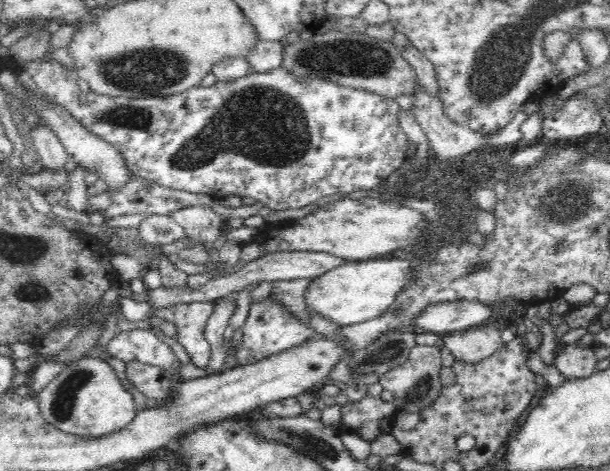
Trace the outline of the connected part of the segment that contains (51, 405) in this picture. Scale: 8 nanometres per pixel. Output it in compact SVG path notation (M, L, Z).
M83 357L58 373L37 395L46 422L62 432L81 437L101 437L128 426L136 416L132 394L120 383L104 359Z

